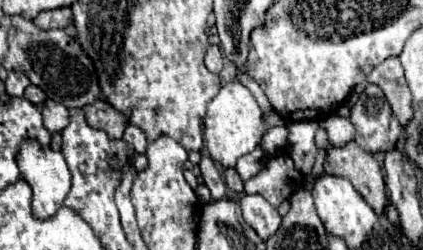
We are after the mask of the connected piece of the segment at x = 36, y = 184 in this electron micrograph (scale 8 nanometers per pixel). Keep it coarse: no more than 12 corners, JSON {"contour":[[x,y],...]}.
{"contour":[[24,139],[16,153],[34,219],[56,215],[72,175],[60,151]]}

